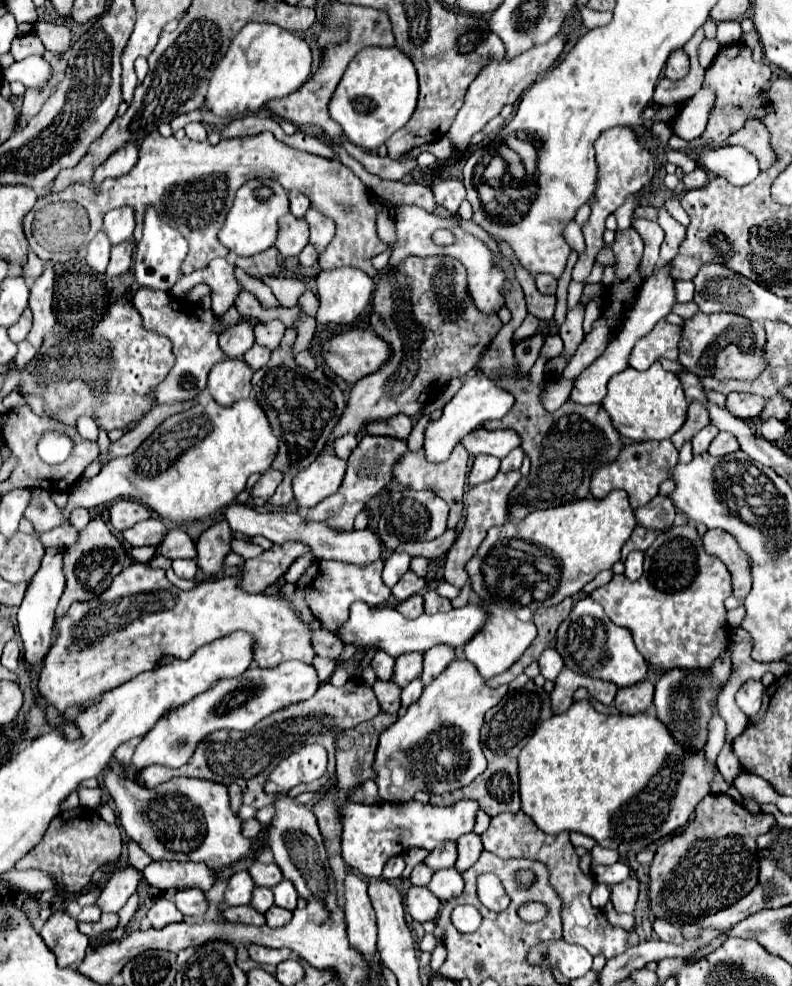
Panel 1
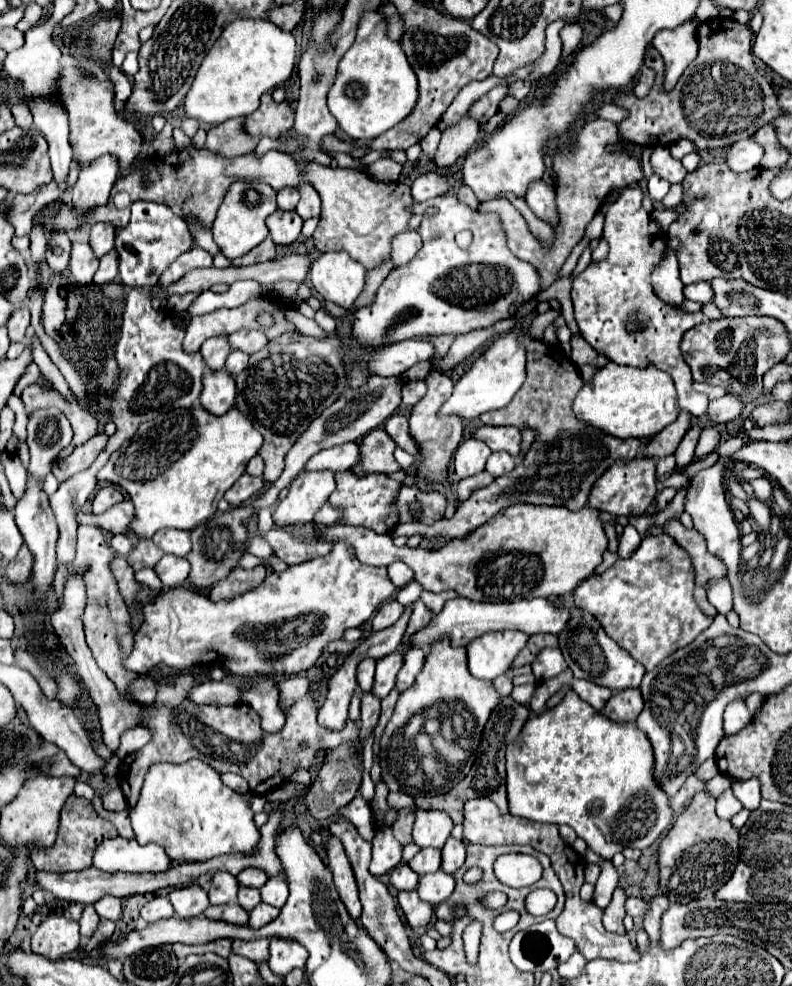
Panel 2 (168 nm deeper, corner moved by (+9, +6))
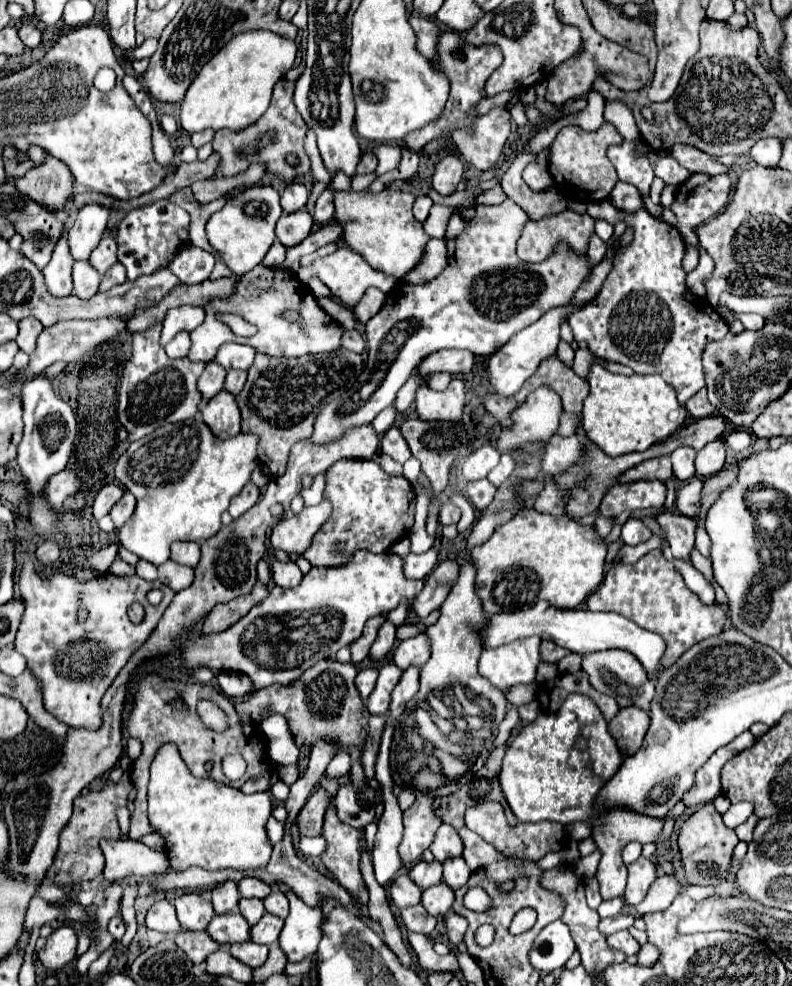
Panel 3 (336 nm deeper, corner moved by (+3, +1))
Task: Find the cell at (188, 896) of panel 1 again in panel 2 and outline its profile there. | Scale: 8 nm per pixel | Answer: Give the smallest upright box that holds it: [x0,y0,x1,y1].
[169,883,209,919]

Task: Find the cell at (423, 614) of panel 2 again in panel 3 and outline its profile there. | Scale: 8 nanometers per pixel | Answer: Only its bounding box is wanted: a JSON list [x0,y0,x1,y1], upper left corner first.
[393,632,429,670]

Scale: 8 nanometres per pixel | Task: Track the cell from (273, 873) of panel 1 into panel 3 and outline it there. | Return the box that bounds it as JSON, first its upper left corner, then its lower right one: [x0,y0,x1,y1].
[237,876,271,900]

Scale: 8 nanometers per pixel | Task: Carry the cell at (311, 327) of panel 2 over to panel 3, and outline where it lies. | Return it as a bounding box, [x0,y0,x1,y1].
[343,330,365,354]

